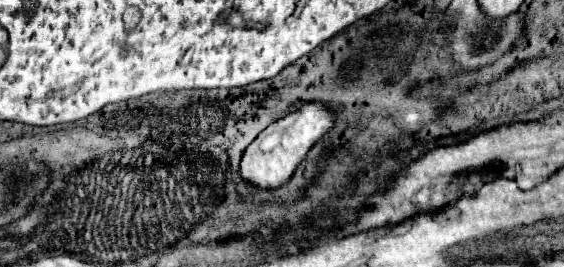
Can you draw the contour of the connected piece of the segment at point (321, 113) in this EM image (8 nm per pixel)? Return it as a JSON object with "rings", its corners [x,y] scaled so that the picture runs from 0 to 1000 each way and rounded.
{"rings":[[[546,382],[532,412],[511,427],[507,442],[479,464],[468,494],[457,502],[457,517],[436,554],[426,644],[429,659],[457,697],[479,697],[489,704],[521,652],[521,629],[535,607],[543,569],[553,554],[553,539],[567,517],[567,502],[582,494],[592,464],[592,427],[582,412],[571,382]]]}

